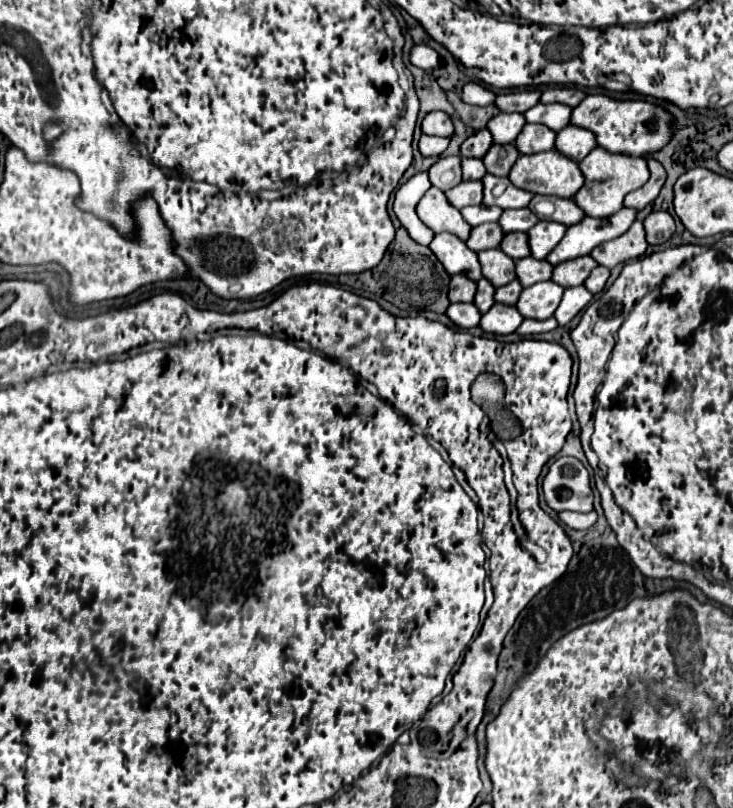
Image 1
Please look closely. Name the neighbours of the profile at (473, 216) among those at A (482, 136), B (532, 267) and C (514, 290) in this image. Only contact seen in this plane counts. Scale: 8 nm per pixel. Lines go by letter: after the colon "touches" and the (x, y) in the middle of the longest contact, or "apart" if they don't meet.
A: apart
B: apart
C: apart

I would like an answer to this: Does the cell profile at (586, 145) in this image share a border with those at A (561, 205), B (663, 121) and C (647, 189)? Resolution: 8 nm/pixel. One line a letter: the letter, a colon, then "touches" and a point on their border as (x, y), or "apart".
A: apart
B: touches (587, 130)
C: apart

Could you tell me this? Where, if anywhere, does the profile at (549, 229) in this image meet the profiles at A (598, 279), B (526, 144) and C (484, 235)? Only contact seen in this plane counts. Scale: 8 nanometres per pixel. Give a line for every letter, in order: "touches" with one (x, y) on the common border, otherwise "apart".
A: apart
B: apart
C: apart

